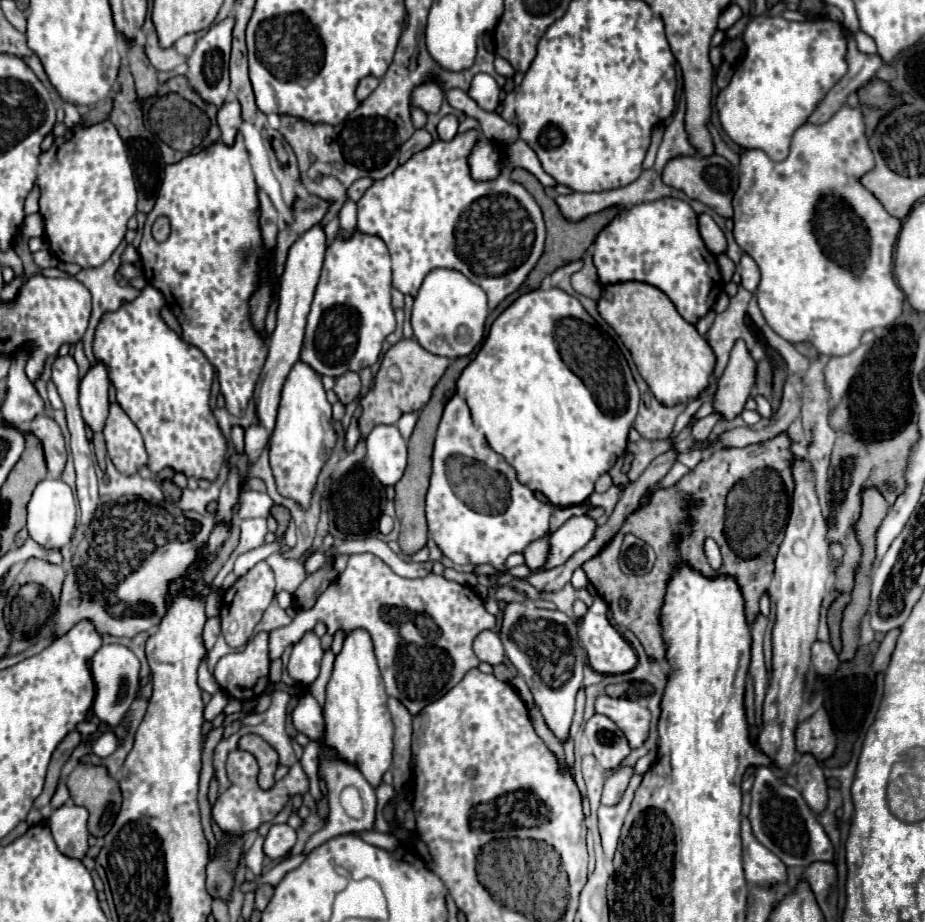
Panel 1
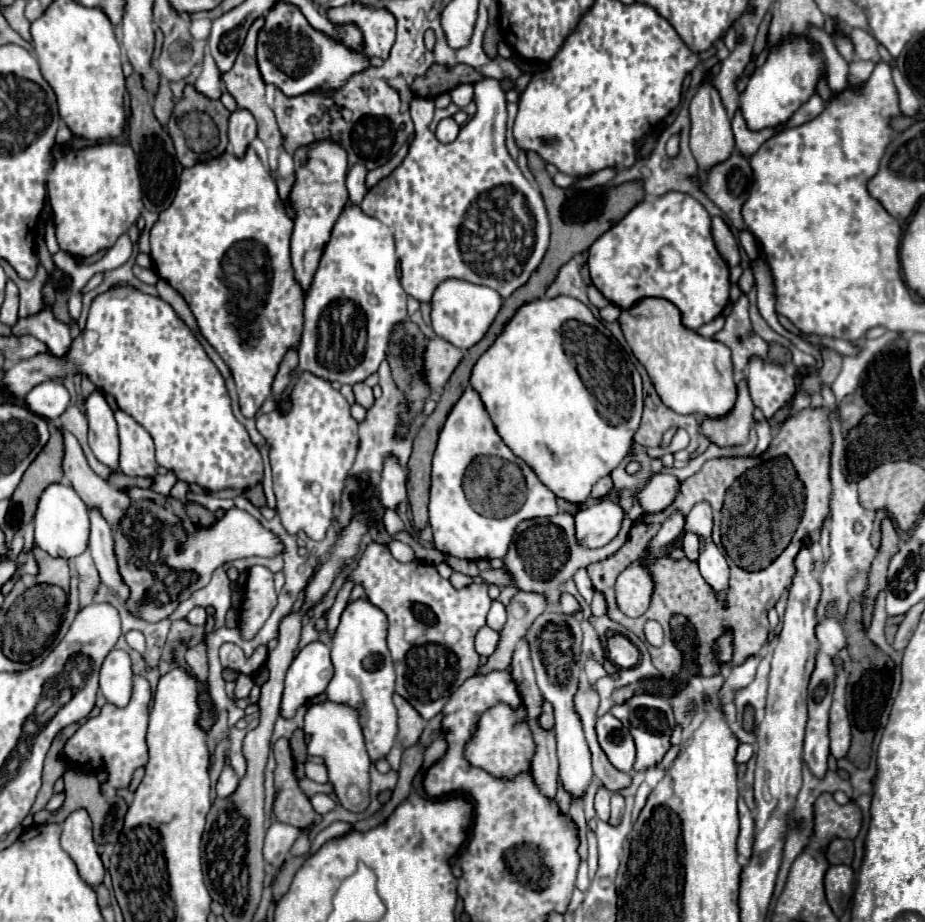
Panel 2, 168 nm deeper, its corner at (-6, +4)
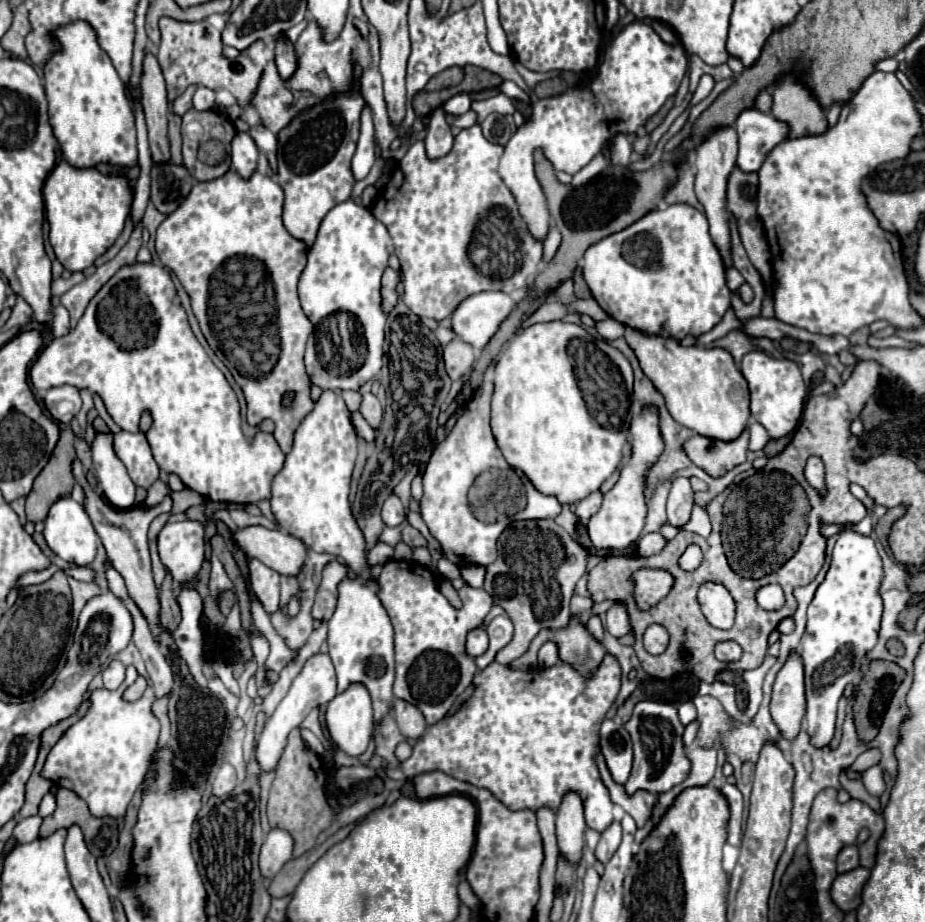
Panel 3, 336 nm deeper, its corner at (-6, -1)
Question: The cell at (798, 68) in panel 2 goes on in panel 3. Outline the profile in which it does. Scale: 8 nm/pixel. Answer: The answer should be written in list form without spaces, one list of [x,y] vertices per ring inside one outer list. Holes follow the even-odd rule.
[[[762,88],[760,94],[756,96],[756,102],[754,102],[754,108],[758,108],[760,112],[770,112],[772,110],[772,94],[768,88]]]

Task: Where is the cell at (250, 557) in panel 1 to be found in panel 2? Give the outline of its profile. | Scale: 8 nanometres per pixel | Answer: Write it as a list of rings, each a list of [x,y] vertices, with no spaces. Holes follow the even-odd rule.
[[[300,373],[292,393],[292,409],[288,415],[280,415],[272,411],[268,415],[260,415],[256,421],[258,431],[264,435],[270,445],[270,465],[274,475],[274,495],[276,495],[276,511],[284,523],[284,527],[294,535],[304,531],[310,539],[322,541],[326,537],[328,527],[336,521],[334,505],[340,501],[348,471],[354,463],[358,449],[358,423],[350,415],[350,405],[328,381],[314,377],[312,373]]]

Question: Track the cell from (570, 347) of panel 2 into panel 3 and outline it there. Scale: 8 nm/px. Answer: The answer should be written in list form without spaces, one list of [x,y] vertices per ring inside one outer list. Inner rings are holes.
[[[552,320],[552,322],[540,322],[532,324],[524,330],[520,330],[506,346],[502,348],[502,354],[498,354],[494,362],[494,394],[492,394],[492,432],[496,436],[496,442],[510,466],[520,468],[530,482],[542,492],[542,494],[554,494],[562,504],[576,504],[582,498],[586,498],[590,492],[598,490],[602,482],[618,468],[624,456],[624,446],[628,444],[628,410],[630,410],[630,396],[634,392],[634,372],[626,356],[616,350],[612,344],[608,344],[604,338],[588,334],[580,324],[570,324],[564,320]]]

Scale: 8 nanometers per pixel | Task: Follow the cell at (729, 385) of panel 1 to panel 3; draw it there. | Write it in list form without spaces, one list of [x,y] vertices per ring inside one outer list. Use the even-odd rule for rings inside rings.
[[[744,430],[736,440],[722,442],[722,440],[710,440],[706,436],[692,436],[690,442],[684,446],[688,458],[704,468],[712,476],[722,476],[734,466],[746,462],[748,452],[748,430]]]

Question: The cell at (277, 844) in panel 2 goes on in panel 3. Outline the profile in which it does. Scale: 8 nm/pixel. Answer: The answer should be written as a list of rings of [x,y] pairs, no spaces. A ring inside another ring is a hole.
[[[270,830],[260,852],[260,872],[264,878],[272,878],[292,858],[292,836],[286,830]]]

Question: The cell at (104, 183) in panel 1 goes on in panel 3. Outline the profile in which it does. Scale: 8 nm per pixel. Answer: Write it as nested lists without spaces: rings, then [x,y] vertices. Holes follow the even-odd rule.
[[[62,160],[44,184],[50,244],[56,258],[70,272],[82,272],[102,256],[124,230],[134,188],[124,174],[102,174],[96,168],[76,168]]]

